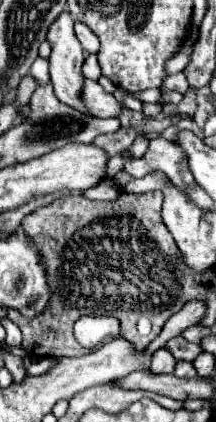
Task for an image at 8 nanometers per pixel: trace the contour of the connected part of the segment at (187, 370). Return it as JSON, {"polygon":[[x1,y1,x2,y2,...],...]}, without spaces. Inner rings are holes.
{"polygon":[[179,361,177,367,175,367,175,375,177,377,193,377,193,379,199,377,195,367,193,367,193,363,189,363,189,361]]}

